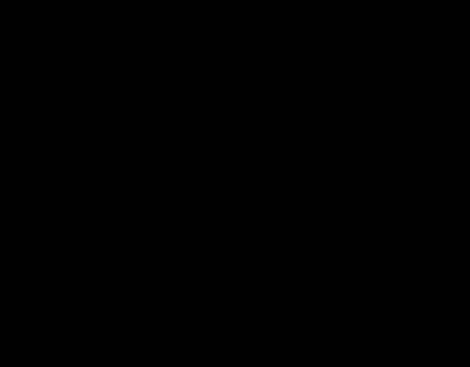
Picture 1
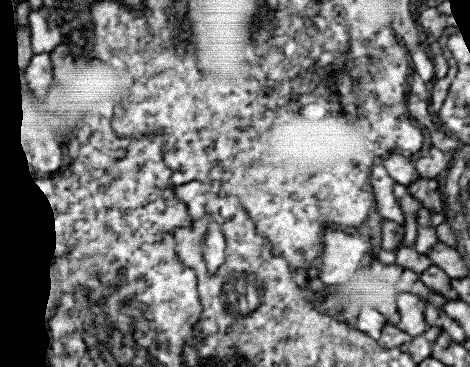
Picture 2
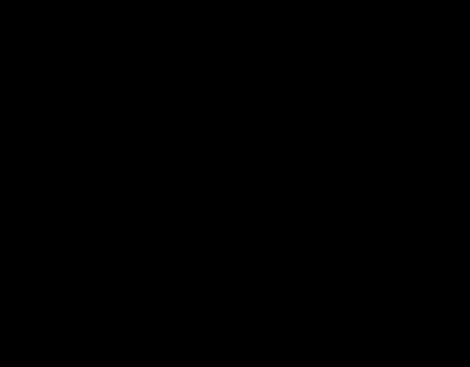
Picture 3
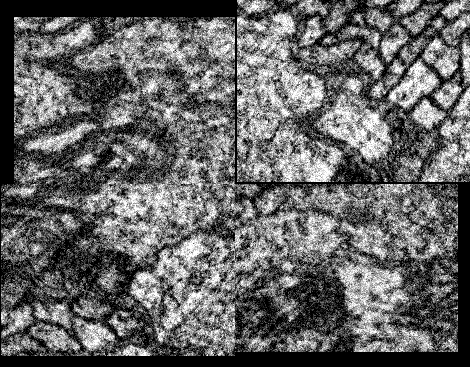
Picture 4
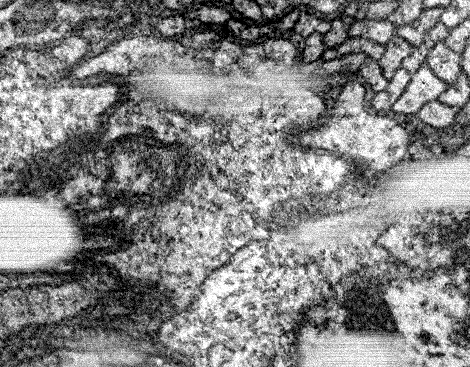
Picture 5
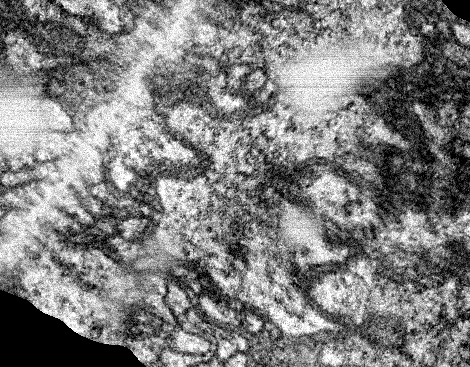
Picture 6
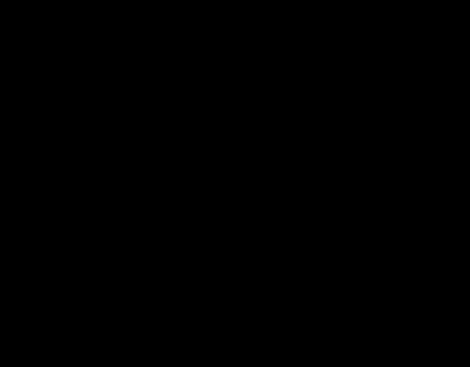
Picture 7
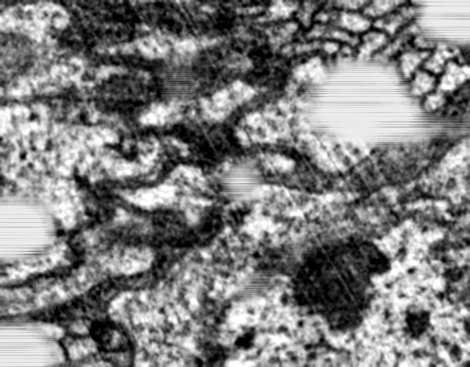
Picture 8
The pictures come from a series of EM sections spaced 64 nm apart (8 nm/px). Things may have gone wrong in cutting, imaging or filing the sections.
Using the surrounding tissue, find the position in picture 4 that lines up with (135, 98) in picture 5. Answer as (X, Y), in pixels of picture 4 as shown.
(140, 85)

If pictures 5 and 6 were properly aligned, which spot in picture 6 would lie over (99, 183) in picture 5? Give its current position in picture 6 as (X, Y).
(389, 220)

